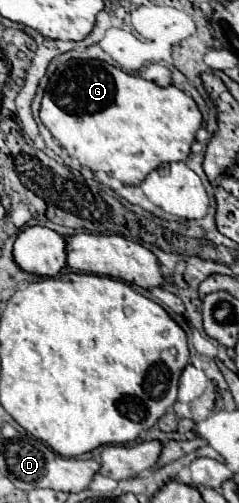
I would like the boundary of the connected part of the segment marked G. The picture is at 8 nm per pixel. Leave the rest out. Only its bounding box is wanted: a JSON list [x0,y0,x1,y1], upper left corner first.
[41,61,203,185]

